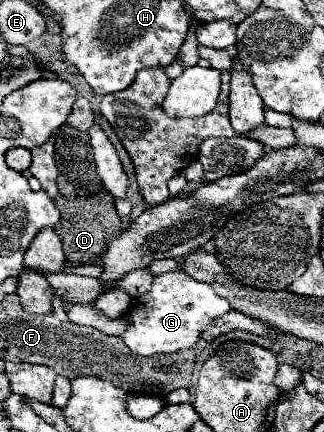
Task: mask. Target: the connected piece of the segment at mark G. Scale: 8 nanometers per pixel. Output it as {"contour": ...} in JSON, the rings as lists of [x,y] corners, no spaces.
{"contour":[[[182,271],[162,273],[154,279],[152,289],[144,297],[132,299],[128,309],[128,329],[120,339],[136,355],[160,355],[174,353],[180,349],[192,347],[208,325],[230,311],[230,303],[218,297],[210,285],[202,285],[192,277],[186,277]]]}

